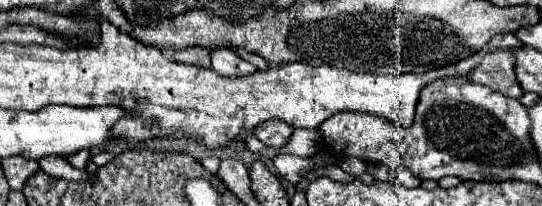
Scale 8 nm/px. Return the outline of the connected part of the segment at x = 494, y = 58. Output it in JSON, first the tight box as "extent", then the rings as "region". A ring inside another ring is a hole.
{"extent":[470,51,524,99],"region":[[[490,51],[490,55],[484,55],[482,63],[474,71],[470,71],[470,79],[506,97],[518,99],[524,93],[516,81],[514,57],[510,55],[510,51]]]}

